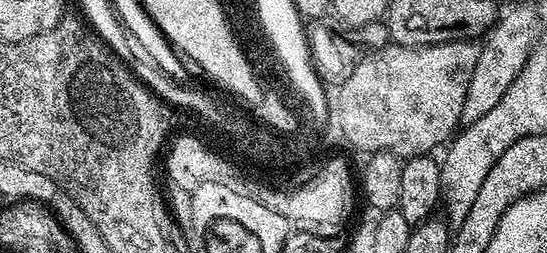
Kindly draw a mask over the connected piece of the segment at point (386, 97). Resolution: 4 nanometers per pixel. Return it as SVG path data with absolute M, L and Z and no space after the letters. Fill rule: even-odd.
M452 41L442 45L424 45L423 47L407 47L392 43L366 52L359 66L359 129L357 129L357 144L367 146L369 151L392 150L401 159L429 155L434 152L436 145L444 146L454 136L460 124L460 111L467 96L468 84L471 83L472 72L475 71L476 61L480 57L480 48L473 41Z

